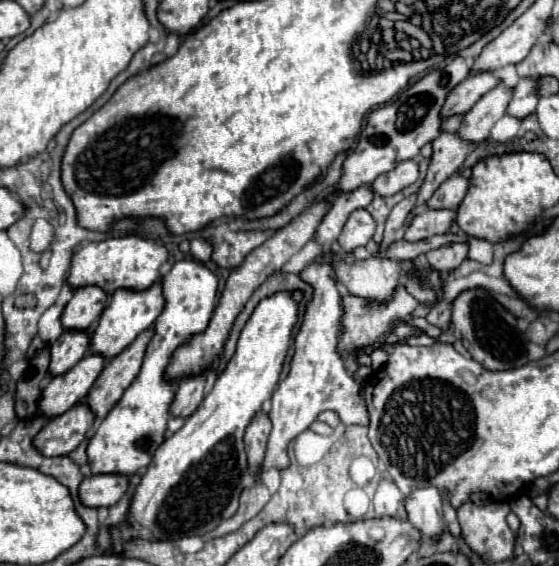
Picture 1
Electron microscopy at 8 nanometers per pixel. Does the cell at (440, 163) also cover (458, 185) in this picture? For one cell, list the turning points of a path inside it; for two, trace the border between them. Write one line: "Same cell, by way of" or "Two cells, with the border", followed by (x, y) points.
Two cells, with the border (427, 207), (427, 202), (431, 199), (431, 196), (435, 195), (439, 186), (461, 170)

